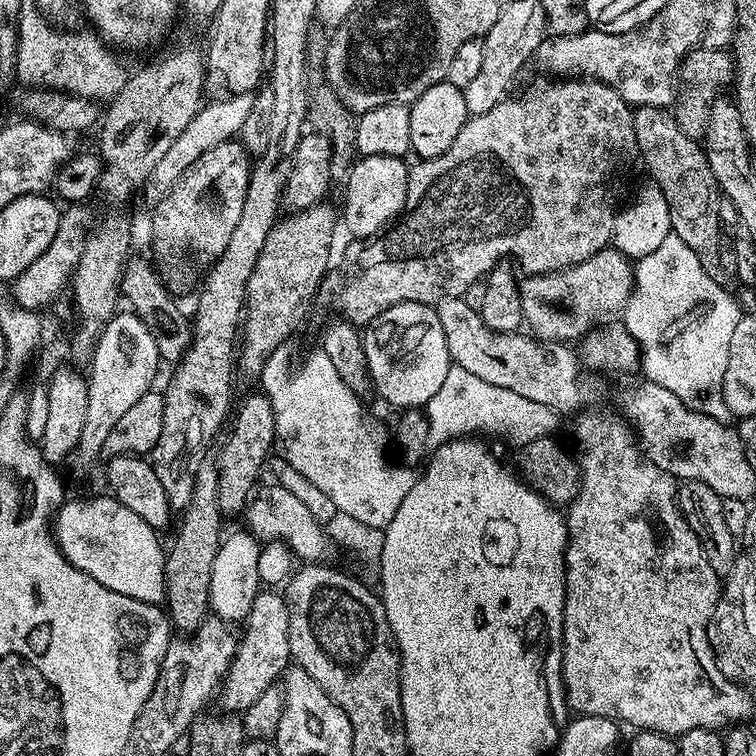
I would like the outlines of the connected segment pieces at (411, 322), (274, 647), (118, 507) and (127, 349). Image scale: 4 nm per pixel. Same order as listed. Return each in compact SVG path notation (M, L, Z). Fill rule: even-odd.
M411 300L390 306L367 325L363 338L373 389L380 391L386 403L393 404L396 410L420 408L438 394L450 367L450 357L446 334L442 334L433 305Z
M261 590L252 603L244 630L239 637L236 653L224 675L222 691L219 693L219 707L228 714L242 714L254 706L266 689L273 687L283 677L284 669L289 667L290 654L290 614L288 603L279 591ZM224 692L224 693L223 693Z
M103 494L104 496L92 496L89 500L72 500L61 504L59 512L54 518L54 539L60 546L60 551L63 552L64 557L74 565L78 570L82 570L90 578L94 578L94 582L98 582L102 586L106 586L106 590L114 590L118 594L126 594L130 598L134 598L138 602L146 602L147 604L154 604L157 606L165 603L165 596L167 594L167 582L164 577L164 563L166 548L160 545L157 529L152 528L146 522L142 522L142 518L138 518L138 514L134 514L134 510L126 510L126 506L122 506L122 502L118 502L115 496L111 494Z
M133 312L117 313L104 325L99 342L90 357L90 374L87 383L87 404L85 425L81 437L72 451L65 457L65 465L76 474L88 473L96 464L92 457L92 432L108 435L113 432L118 419L122 418L138 402L139 398L151 391L153 380L161 365L160 351L149 328Z

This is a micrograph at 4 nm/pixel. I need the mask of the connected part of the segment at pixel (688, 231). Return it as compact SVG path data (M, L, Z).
M636 108L632 114L637 151L649 172L654 176L656 186L663 192L670 210L673 235L690 246L702 268L719 285L731 287L734 280L720 262L722 225L719 218L719 204L722 199L703 145L686 134L678 126L675 115L667 108Z

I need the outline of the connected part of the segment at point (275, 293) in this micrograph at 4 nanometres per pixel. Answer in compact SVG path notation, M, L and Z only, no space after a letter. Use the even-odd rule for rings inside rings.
M321 202L313 208L302 208L288 215L277 220L270 230L266 246L262 246L262 254L258 254L254 274L250 274L246 315L242 320L242 347L238 352L239 371L241 368L244 372L258 374L264 369L264 363L271 358L272 351L289 343L287 340L299 330L300 323L307 318L308 311L312 308L312 299L324 280L324 271L327 270L328 259L332 256L332 235L336 232L336 224L338 228L337 209L335 212L328 202Z

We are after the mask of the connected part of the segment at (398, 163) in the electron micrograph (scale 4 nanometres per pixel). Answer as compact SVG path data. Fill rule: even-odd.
M360 156L357 161L348 176L342 224L359 238L371 238L383 232L405 211L409 165L399 156Z

